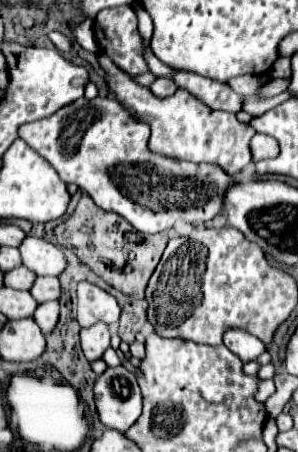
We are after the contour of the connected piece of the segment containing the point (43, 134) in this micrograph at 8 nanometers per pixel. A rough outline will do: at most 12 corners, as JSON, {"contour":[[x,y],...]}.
{"contour":[[113,97],[19,137],[139,233],[219,215],[235,181],[149,151]]}

